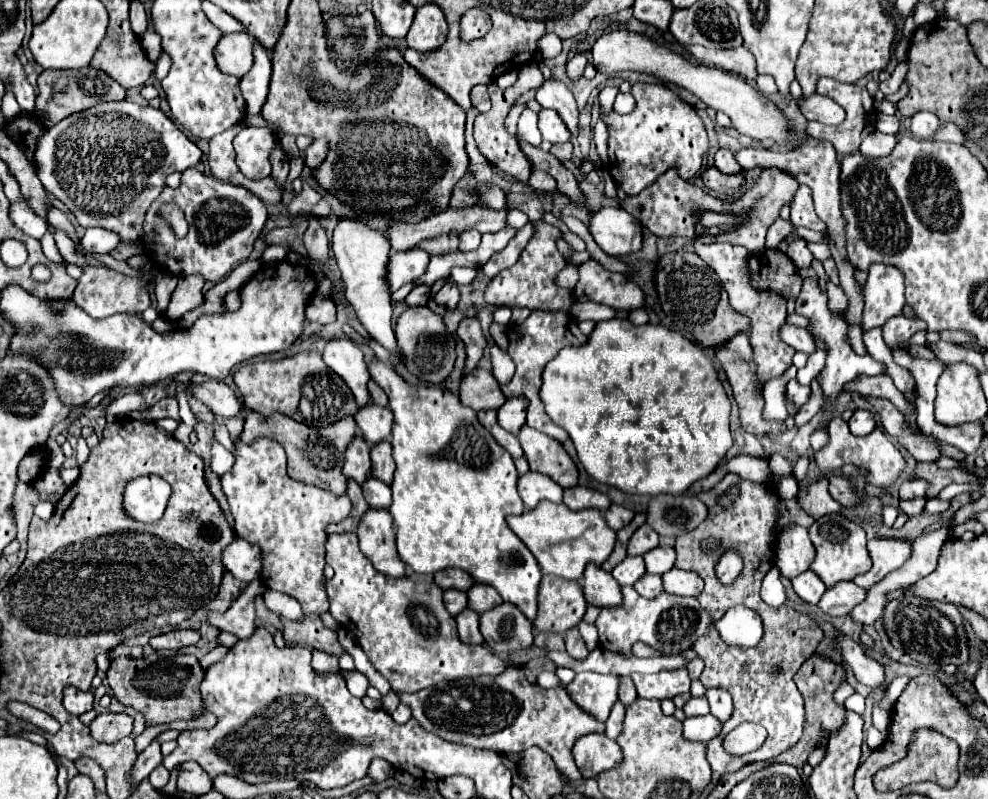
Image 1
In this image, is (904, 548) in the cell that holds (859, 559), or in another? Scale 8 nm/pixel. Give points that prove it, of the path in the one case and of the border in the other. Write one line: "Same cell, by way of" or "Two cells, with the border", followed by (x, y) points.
Two cells, with the border (854, 580), (854, 577), (867, 573), (872, 568), (872, 558), (870, 557), (867, 548), (867, 540)

